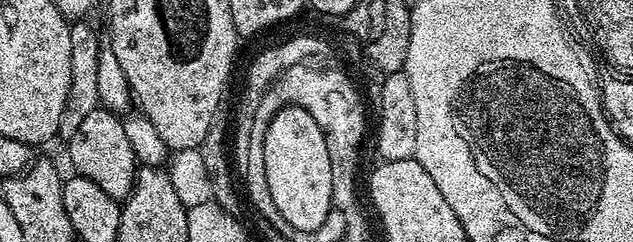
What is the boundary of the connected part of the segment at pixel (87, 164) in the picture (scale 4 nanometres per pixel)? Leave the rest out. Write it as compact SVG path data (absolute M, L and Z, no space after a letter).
M99 106L94 113L82 120L78 125L74 137L66 140L68 147L68 159L72 162L72 171L77 175L94 181L103 192L108 193L117 201L128 198L132 186L136 180L138 164L136 154L126 137L124 119L117 112L107 111L105 107Z

